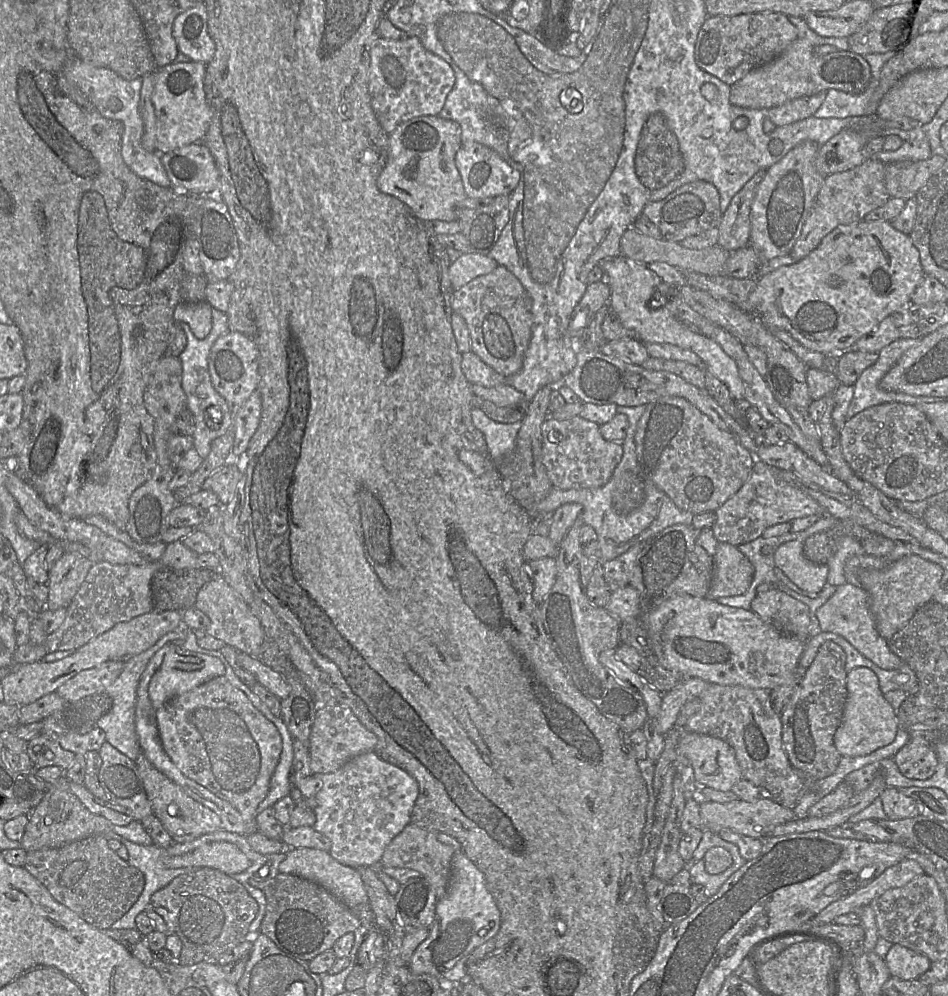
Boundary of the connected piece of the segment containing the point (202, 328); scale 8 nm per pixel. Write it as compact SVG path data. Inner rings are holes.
M206 301L180 302L174 310L174 321L188 324L196 338L204 339L213 326L212 307Z

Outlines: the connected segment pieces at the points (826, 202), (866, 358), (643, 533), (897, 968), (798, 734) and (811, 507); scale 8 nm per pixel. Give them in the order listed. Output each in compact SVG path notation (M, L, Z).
M867 158L850 170L826 176L801 234L789 254L797 261L803 259L837 226L863 220L866 214L884 205L889 198L885 186L885 164L878 159Z
M847 350L839 355L834 373L841 384L854 385L861 373L877 358L878 353L875 352Z
M646 405L617 406L617 413L627 416L629 427L622 442L622 459L614 470L611 479L605 485L598 488L569 490L552 488L548 495L536 505L535 512L532 513L539 519L547 518L563 504L581 504L582 512L580 516L584 524L591 526L597 534L597 541L602 551L601 562L618 557L631 546L652 538L672 525L690 525L693 520L693 513L678 508L665 492L639 473L634 438L637 423L645 409Z
M892 944L884 961L890 975L902 980L917 979L929 969L931 964L931 961L924 954L899 944Z
M833 641L823 643L781 713L782 742L789 762L812 780L833 774L842 757L835 747L834 735L847 699L845 663L846 654L841 646Z
M756 460L745 484L715 514L712 530L717 541L738 547L762 536L771 526L815 514L822 516L825 511L815 499L777 477L771 466Z

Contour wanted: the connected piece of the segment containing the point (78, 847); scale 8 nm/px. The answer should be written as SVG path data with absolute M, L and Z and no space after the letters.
M93 835L59 848L27 852L24 868L57 902L98 930L110 928L123 917L145 886L143 873L112 851L103 835Z

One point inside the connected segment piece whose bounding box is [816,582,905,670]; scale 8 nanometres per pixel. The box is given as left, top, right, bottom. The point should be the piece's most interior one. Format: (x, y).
(847, 613)

